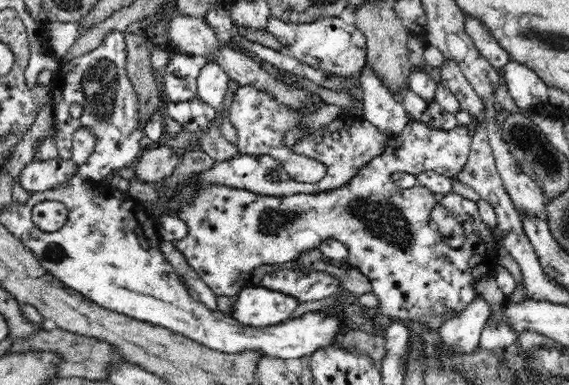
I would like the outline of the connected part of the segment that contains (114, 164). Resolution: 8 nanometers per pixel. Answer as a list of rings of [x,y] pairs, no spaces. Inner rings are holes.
[[[111,31],[97,48],[67,62],[67,68],[71,72],[61,72],[59,68],[54,68],[53,80],[49,85],[49,98],[55,107],[58,156],[63,160],[69,160],[72,151],[71,139],[75,131],[82,126],[91,128],[97,142],[87,162],[79,165],[77,172],[84,179],[100,184],[113,170],[134,166],[144,151],[139,143],[144,136],[144,128],[139,121],[140,104],[134,85],[127,77],[127,55],[124,32]],[[71,104],[83,107],[80,118],[71,117]]]

